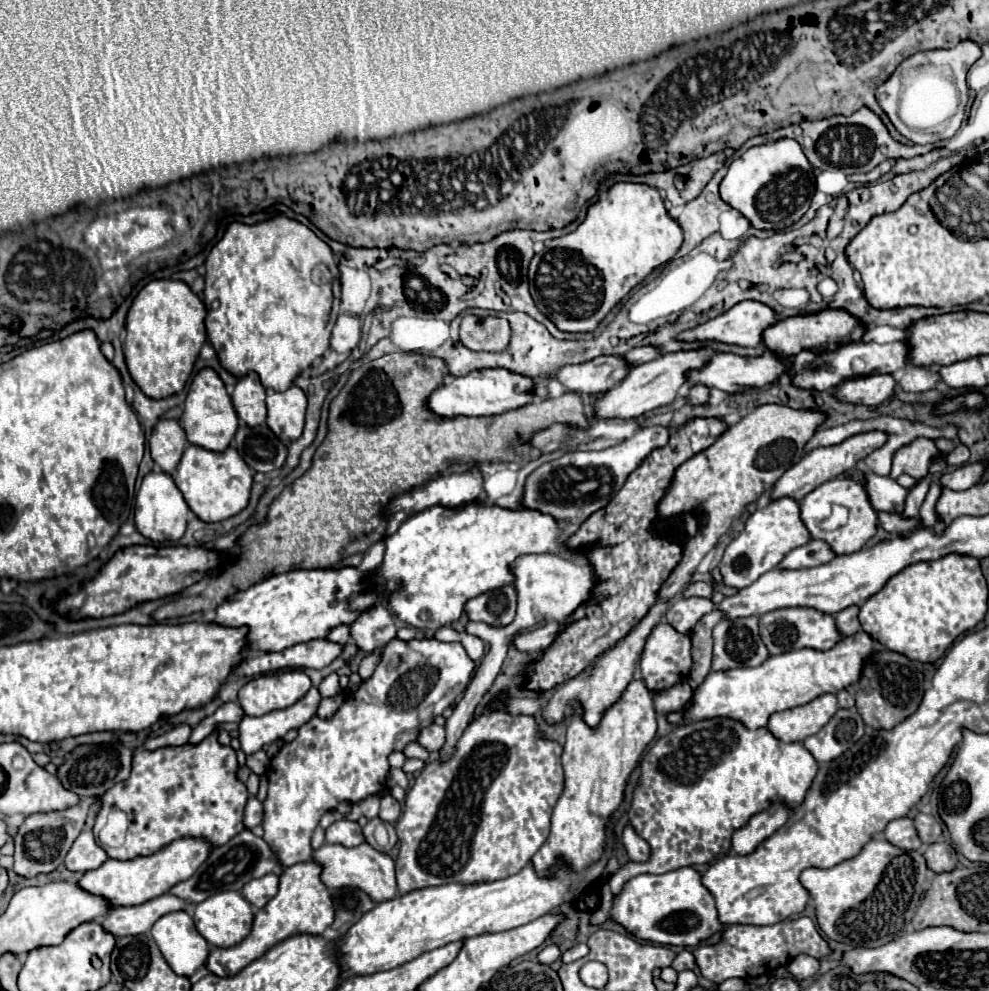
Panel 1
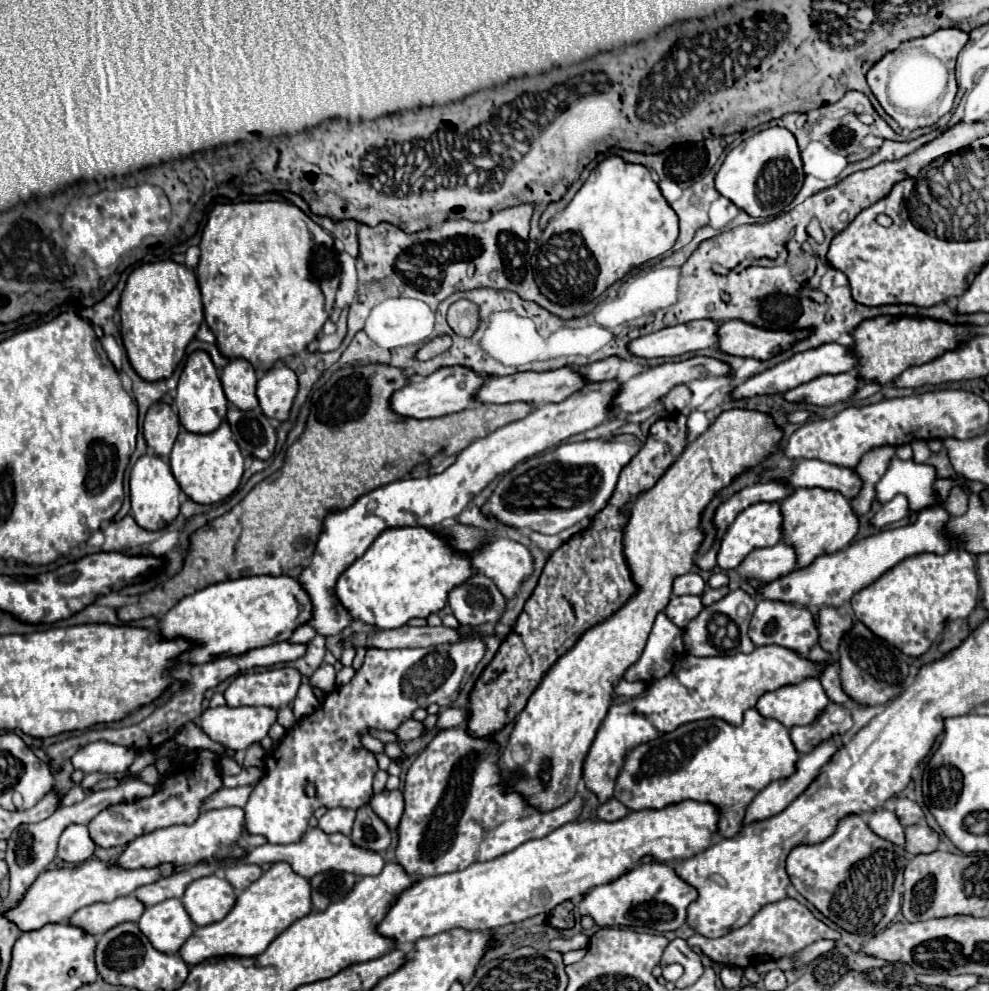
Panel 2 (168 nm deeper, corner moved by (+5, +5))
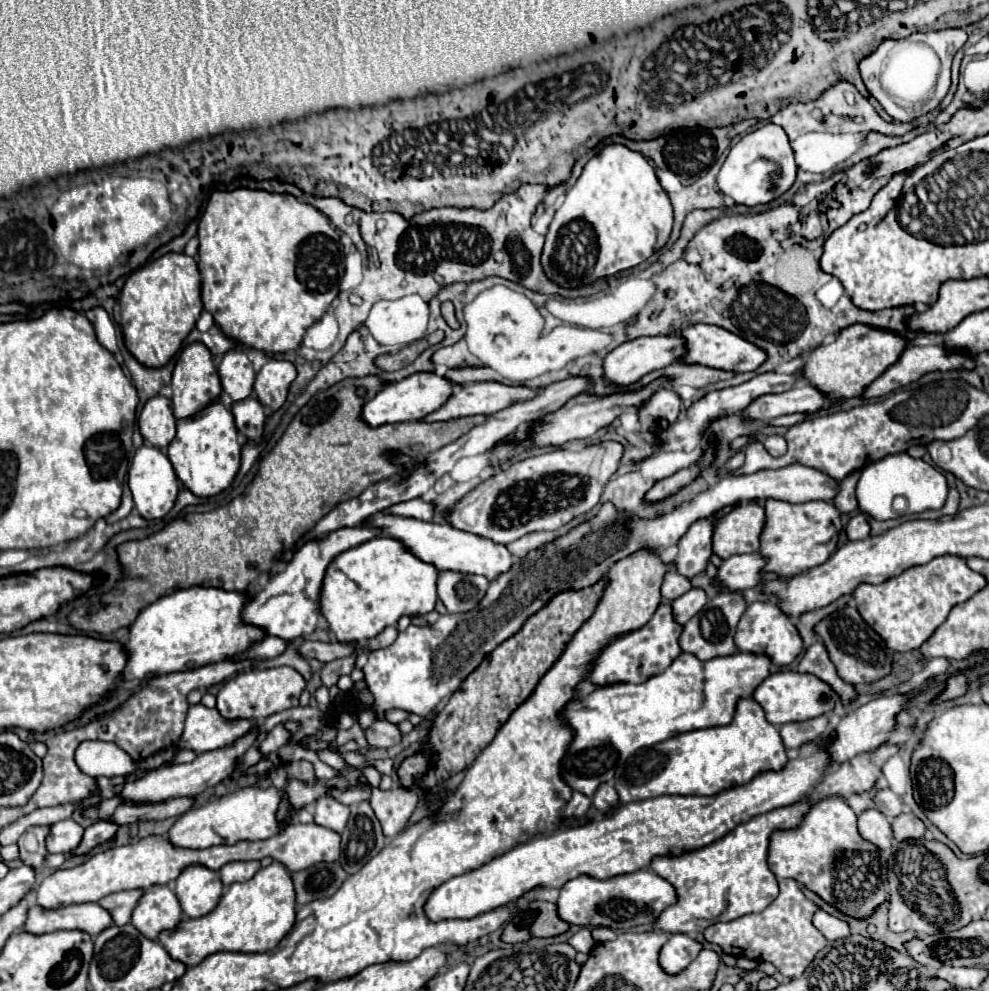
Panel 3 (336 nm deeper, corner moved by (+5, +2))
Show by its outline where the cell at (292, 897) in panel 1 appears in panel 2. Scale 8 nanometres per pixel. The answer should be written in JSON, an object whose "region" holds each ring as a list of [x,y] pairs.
{"region":[[[276,862],[236,896],[232,910],[220,922],[198,926],[180,946],[178,954],[186,964],[200,964],[210,956],[258,956],[278,934],[282,934],[298,918],[304,918],[310,910],[312,902],[308,880],[298,876],[290,864]]]}

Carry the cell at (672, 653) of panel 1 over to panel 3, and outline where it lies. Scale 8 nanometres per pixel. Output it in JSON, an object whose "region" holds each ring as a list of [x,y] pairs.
{"region":[[[662,603],[652,619],[638,631],[628,633],[626,637],[622,635],[612,643],[612,657],[610,657],[610,645],[604,647],[604,651],[598,655],[592,675],[588,677],[596,685],[608,685],[608,683],[644,683],[652,675],[658,675],[660,671],[666,671],[676,659],[682,649],[678,645],[678,637],[682,633],[682,625],[678,625],[672,617],[670,605]]]}

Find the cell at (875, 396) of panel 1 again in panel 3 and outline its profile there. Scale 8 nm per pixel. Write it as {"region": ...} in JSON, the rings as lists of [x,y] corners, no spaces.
{"region":[[[810,381],[798,383],[792,391],[778,395],[762,395],[748,409],[744,409],[744,417],[748,419],[776,419],[788,413],[814,413],[828,403],[828,395],[814,387]]]}

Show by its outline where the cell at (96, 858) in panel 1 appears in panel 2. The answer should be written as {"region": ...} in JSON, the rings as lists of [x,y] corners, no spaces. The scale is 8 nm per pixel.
{"region":[[[72,824],[60,834],[58,856],[64,862],[84,862],[92,856],[92,852],[94,852],[94,842],[86,826]]]}

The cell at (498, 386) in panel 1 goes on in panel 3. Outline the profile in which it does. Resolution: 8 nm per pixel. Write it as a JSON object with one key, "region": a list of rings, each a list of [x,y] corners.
{"region":[[[414,373],[404,381],[390,383],[386,389],[382,389],[374,399],[370,399],[364,409],[362,417],[368,425],[378,427],[384,423],[402,423],[402,421],[420,421],[426,415],[438,411],[450,397],[452,397],[454,383],[442,375],[436,373]]]}

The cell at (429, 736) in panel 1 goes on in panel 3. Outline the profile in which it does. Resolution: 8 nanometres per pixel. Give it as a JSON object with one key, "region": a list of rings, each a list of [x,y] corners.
{"region":[[[376,719],[374,725],[370,729],[366,729],[366,739],[374,747],[394,747],[402,741],[402,733],[400,733],[398,725]]]}

